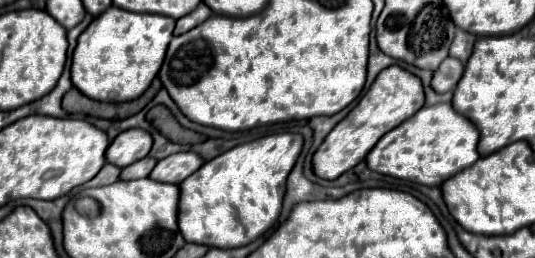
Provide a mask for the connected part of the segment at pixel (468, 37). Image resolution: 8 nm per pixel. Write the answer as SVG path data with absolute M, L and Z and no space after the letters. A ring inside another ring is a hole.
M458 30L456 32L456 38L454 38L452 46L450 46L450 56L458 58L458 60L462 60L462 64L466 64L466 60L472 54L474 42L476 42L476 36L474 34L468 34L464 30Z

